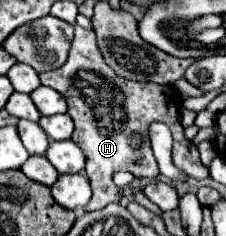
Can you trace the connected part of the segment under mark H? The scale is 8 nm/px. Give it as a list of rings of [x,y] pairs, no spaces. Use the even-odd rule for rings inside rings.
[[[75,25],[75,39],[73,39],[67,63],[55,71],[41,73],[39,79],[41,79],[41,85],[47,85],[59,91],[67,99],[67,105],[69,105],[67,113],[75,121],[75,133],[71,139],[85,153],[85,161],[87,161],[85,173],[93,189],[93,197],[85,209],[101,209],[109,203],[121,201],[121,189],[117,189],[113,183],[113,173],[117,171],[129,171],[137,177],[157,177],[157,161],[147,139],[147,127],[153,121],[165,123],[173,133],[173,155],[171,155],[173,165],[181,169],[187,177],[193,177],[197,181],[203,181],[209,177],[209,171],[203,167],[199,159],[197,145],[185,139],[183,135],[183,127],[177,119],[177,113],[181,109],[181,99],[175,93],[175,89],[157,85],[157,83],[129,81],[113,73],[105,65],[97,49],[93,31],[87,31]],[[133,133],[139,133],[143,137],[141,149],[129,149],[129,137]]]

